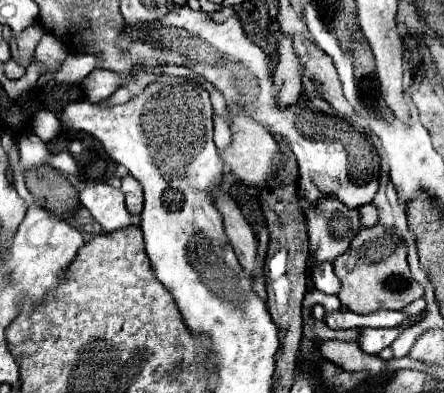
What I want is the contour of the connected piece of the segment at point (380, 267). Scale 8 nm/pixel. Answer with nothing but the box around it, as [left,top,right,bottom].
[333,224,423,314]

